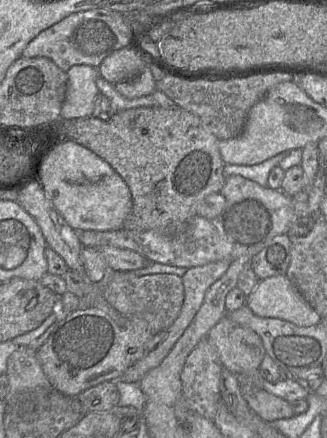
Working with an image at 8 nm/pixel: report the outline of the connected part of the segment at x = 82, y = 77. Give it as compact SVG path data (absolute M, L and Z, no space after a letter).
M75 65L67 73L67 90L60 111L61 120L90 117L99 94L96 85L98 69L89 65Z

